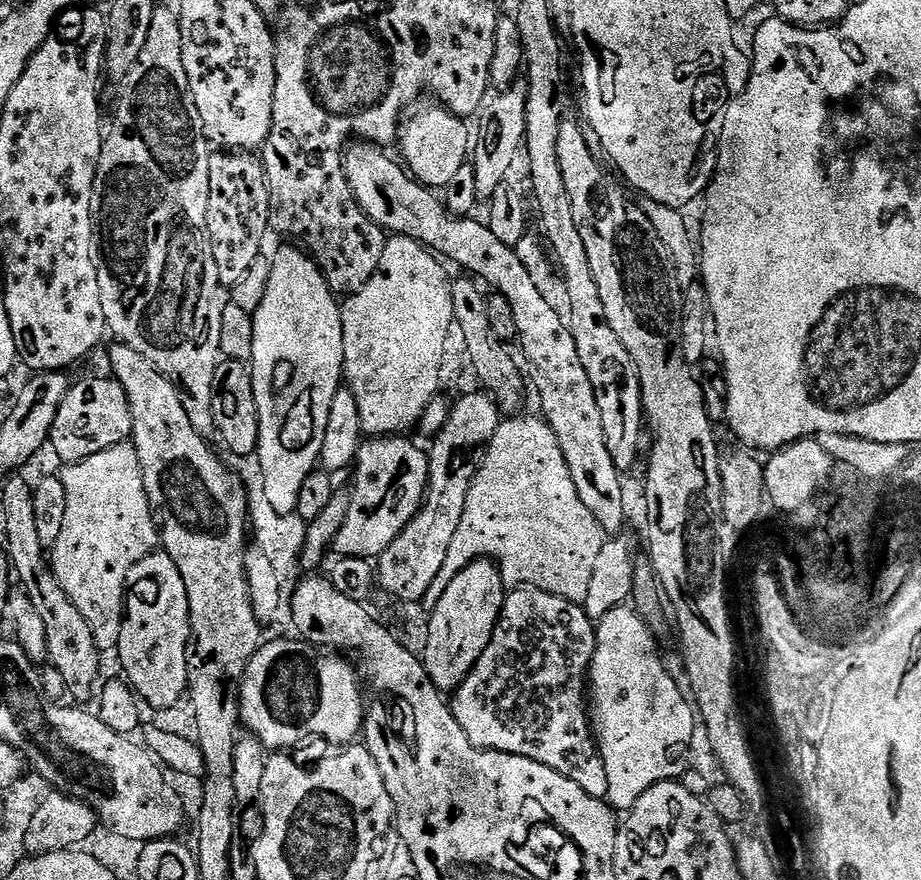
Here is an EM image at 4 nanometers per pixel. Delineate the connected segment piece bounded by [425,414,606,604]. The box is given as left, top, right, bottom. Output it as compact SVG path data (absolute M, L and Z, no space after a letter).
M527 414L513 415L511 418L505 419L498 425L496 431L493 432L491 440L486 445L486 451L483 453L484 461L479 461L476 469L476 476L472 479L472 485L468 491L466 498L466 510L462 514L462 522L458 522L458 530L454 534L453 541L447 550L447 560L444 563L443 570L434 582L431 584L431 590L427 592L425 599L432 604L440 600L444 593L446 581L450 581L457 576L466 566L470 566L470 562L481 558L495 558L498 561L498 567L501 575L512 586L540 586L543 580L557 580L560 584L580 584L586 586L591 581L591 576L595 570L595 560L598 558L599 552L602 550L606 533L604 525L600 522L600 517L596 515L588 506L588 502L580 496L580 491L576 485L576 479L572 476L572 470L562 452L562 446L556 437L556 431L552 429L547 419L536 416L526 416Z

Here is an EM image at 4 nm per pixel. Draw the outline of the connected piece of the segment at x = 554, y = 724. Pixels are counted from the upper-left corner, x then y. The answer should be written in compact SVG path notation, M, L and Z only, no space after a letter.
M544 590L507 593L492 640L472 673L455 689L456 701L453 699L450 707L470 742L477 747L529 756L569 776L586 790L586 794L604 798L608 795L608 775L590 723L589 705L588 708L584 705L586 681L590 676L592 655L596 653L596 624L584 608L585 613L566 597L540 591Z

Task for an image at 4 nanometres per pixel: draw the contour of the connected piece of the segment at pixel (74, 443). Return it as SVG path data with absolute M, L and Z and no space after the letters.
M108 376L80 380L77 384L75 381L65 392L52 427L54 444L56 440L56 448L65 456L65 461L84 460L87 456L98 454L102 450L114 447L115 444L123 444L129 439L128 435L132 432L132 404L128 401L129 389L127 387L124 389L119 379Z

